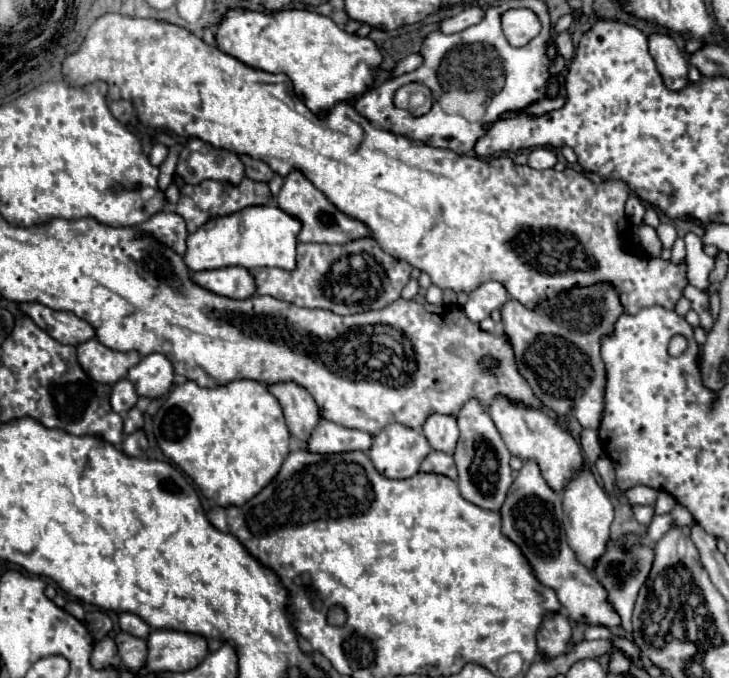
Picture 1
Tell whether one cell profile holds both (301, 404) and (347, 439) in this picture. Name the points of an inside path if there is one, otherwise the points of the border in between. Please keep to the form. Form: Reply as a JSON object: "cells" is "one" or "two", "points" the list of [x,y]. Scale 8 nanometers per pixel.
{"cells":"two","points":[[302,445],[307,441],[307,438],[309,438],[309,434],[311,434],[311,432],[315,429],[315,426],[317,426],[317,424],[322,419]]}

